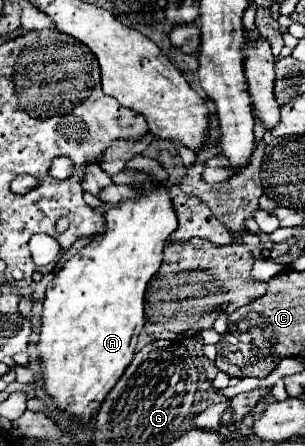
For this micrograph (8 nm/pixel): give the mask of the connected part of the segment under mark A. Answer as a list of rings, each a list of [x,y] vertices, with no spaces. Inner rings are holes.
[[[153,180],[137,182],[133,186],[145,186],[147,194],[137,200],[125,200],[117,208],[105,210],[105,236],[93,238],[89,246],[71,256],[49,282],[45,292],[41,332],[39,342],[35,344],[39,350],[43,390],[59,410],[77,418],[81,424],[87,424],[99,412],[105,396],[111,392],[111,388],[117,384],[117,380],[133,360],[137,336],[145,324],[143,304],[147,282],[159,270],[165,240],[177,228],[177,216],[167,188],[161,190],[159,186],[153,186]]]

